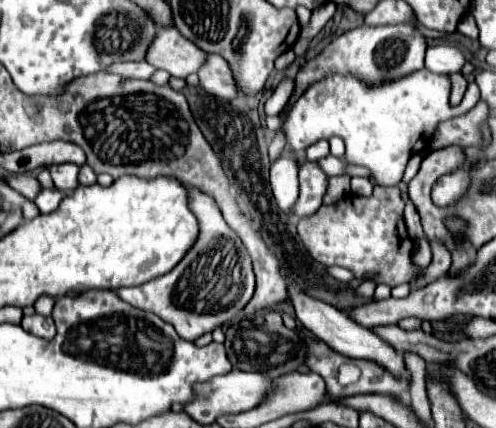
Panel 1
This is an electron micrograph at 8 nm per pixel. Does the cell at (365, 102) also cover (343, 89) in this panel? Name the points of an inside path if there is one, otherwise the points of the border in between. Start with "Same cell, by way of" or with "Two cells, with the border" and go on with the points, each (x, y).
Same cell, by way of (352, 96)

